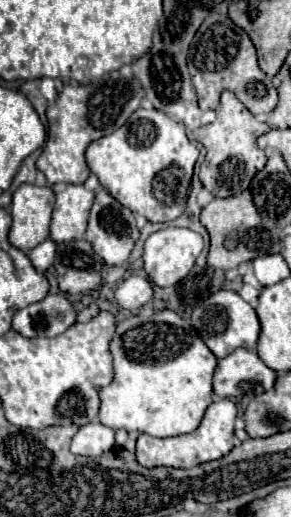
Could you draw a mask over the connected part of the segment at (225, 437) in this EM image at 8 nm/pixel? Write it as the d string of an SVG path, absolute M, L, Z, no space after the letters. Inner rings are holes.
M220 399L214 401L206 413L202 423L198 425L196 431L188 435L178 435L178 437L166 437L166 439L156 439L150 435L140 435L136 441L136 459L142 467L180 467L180 469L190 469L206 461L214 461L230 453L230 449L236 447L234 439L235 419L238 409L230 399Z

